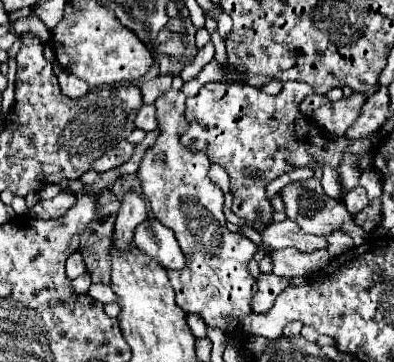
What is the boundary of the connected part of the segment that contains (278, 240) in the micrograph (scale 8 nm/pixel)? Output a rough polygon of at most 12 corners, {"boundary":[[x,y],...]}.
{"boundary":[[291,219],[261,231],[267,251],[295,247],[311,253],[327,247],[325,237],[305,235]]}

